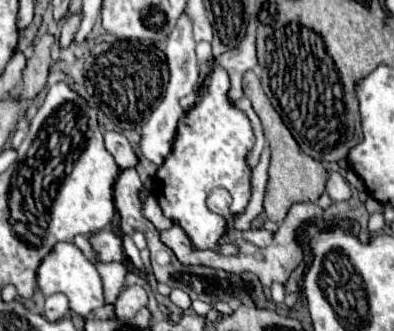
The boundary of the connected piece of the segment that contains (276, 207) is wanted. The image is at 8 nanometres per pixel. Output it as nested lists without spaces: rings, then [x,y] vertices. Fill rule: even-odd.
[[[246,72],[244,76],[244,94],[252,102],[252,108],[258,114],[258,118],[262,120],[264,136],[270,146],[270,168],[268,168],[268,186],[266,186],[266,196],[264,196],[264,212],[272,222],[280,224],[292,204],[318,200],[318,196],[324,192],[324,182],[326,182],[328,172],[318,160],[308,158],[308,154],[300,150],[290,130],[284,126],[280,114],[274,110],[268,96],[264,94],[254,72]]]

